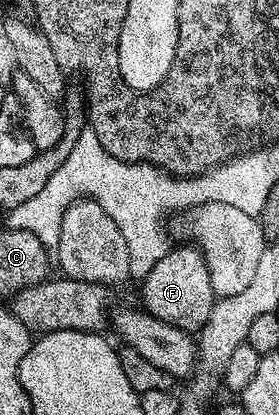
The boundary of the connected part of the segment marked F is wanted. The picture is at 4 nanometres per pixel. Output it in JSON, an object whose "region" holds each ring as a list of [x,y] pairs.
{"region":[[[173,245],[150,268],[150,272],[139,283],[140,298],[144,301],[143,309],[158,320],[166,320],[178,328],[189,332],[198,332],[210,320],[210,308],[216,303],[216,293],[210,284],[210,272],[202,252],[195,245]]]}

